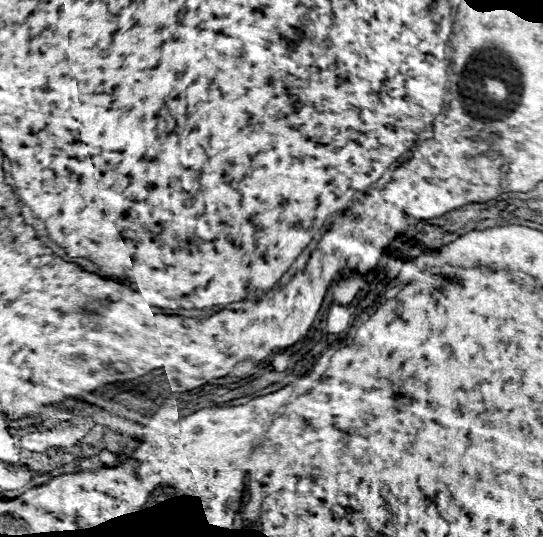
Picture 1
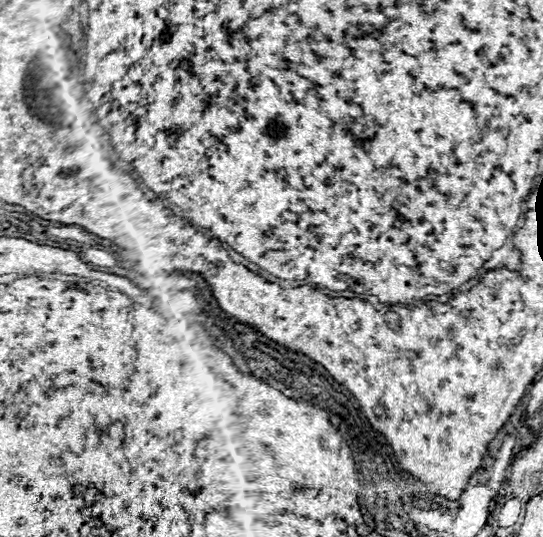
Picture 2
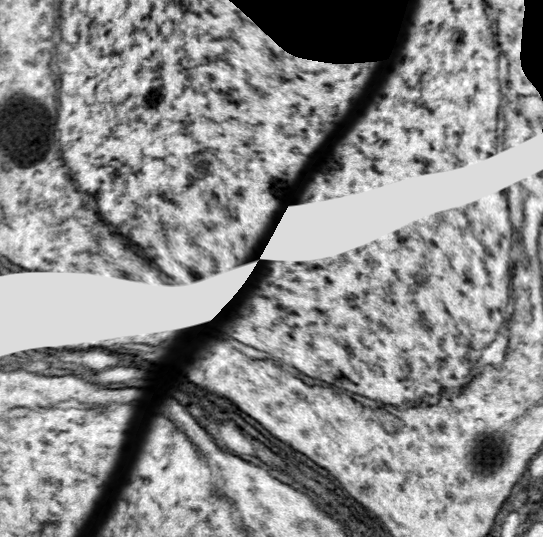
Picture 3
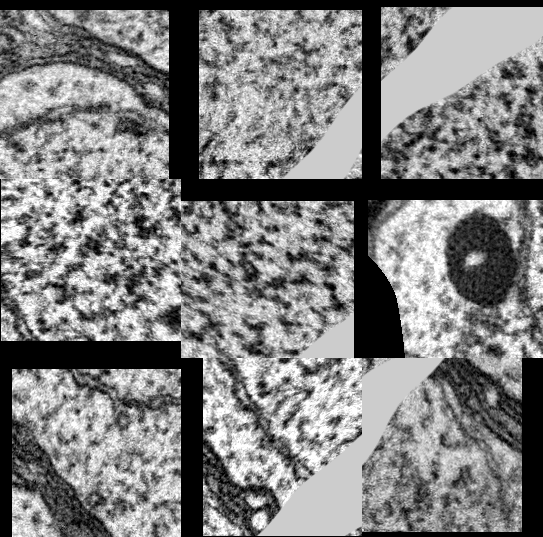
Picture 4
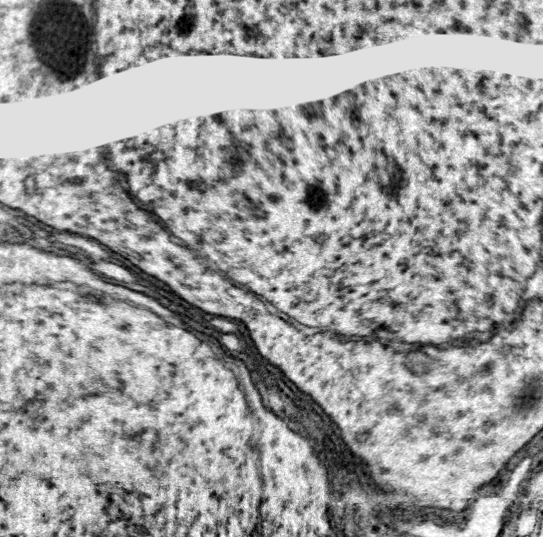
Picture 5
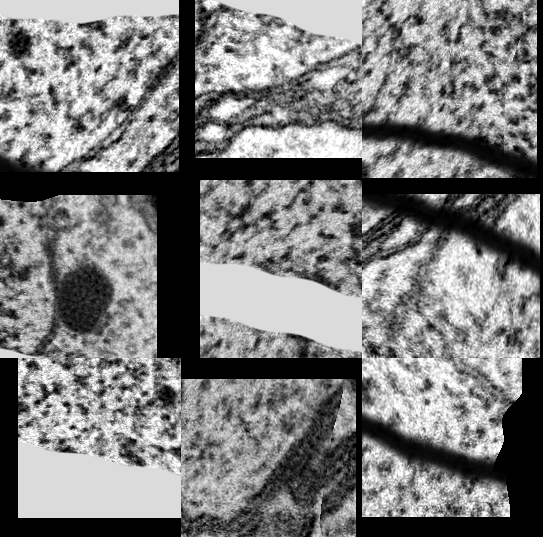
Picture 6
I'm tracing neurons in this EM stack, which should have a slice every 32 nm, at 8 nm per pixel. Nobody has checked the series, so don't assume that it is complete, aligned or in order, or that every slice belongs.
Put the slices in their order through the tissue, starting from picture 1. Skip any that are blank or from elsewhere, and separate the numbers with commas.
1, 4, 2, 5, 3, 6

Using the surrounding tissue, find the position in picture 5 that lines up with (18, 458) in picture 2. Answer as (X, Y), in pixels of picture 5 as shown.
(39, 458)

